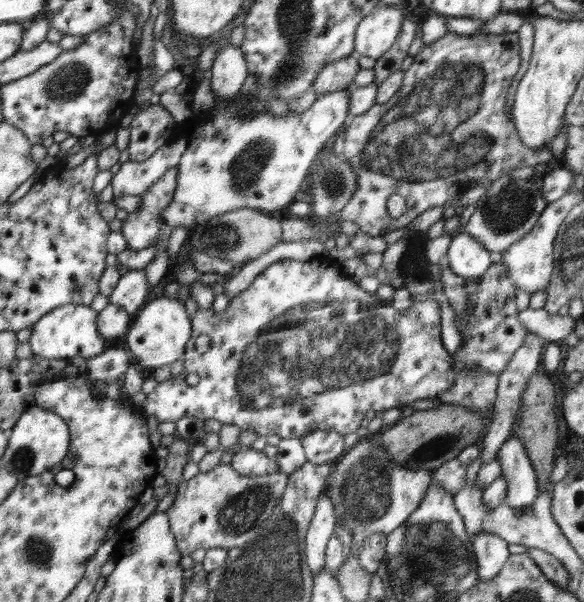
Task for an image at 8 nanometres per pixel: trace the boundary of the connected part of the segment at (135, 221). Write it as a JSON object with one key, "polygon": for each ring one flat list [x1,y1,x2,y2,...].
{"polygon":[[168,169,162,178,141,194,141,205,137,211,129,213,122,221,121,233,127,238,128,249,139,251,158,244,164,209,173,201,176,175,176,169]]}

